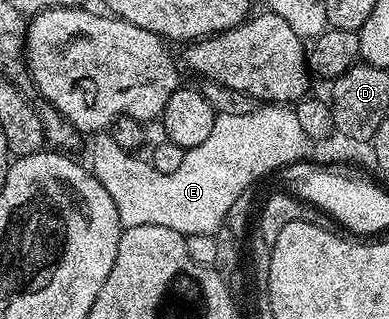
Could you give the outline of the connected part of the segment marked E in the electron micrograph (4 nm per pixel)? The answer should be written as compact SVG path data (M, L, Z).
M262 104L244 116L217 115L204 144L186 151L184 164L167 174L156 172L145 157L133 158L110 132L99 132L89 142L89 169L112 196L123 227L160 224L160 228L172 228L183 236L214 234L225 223L234 201L247 193L257 178L308 157L312 147L286 104Z

